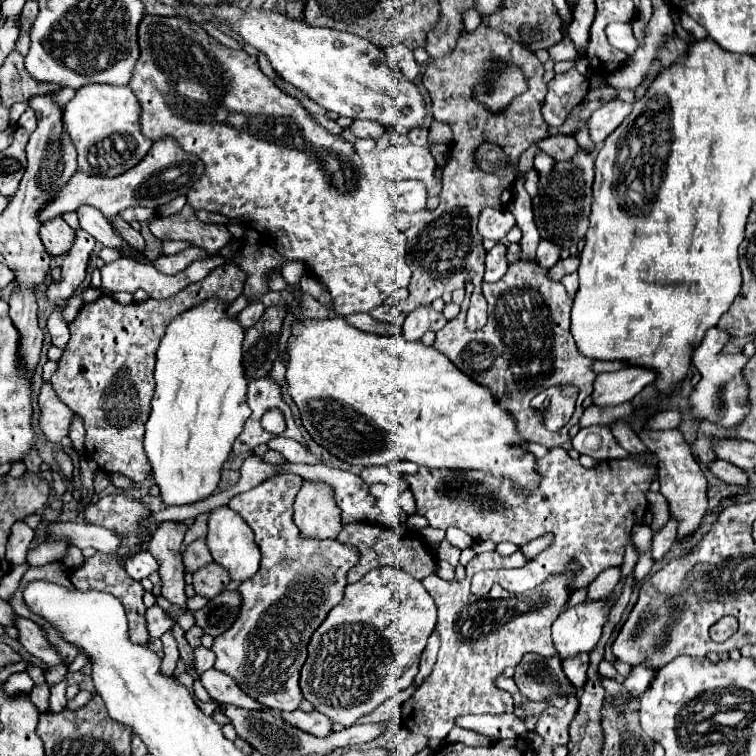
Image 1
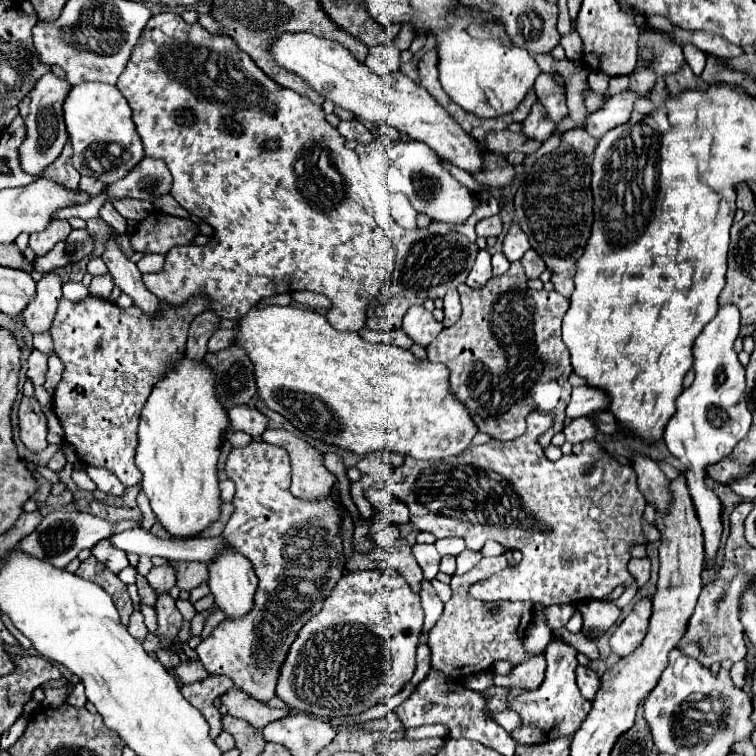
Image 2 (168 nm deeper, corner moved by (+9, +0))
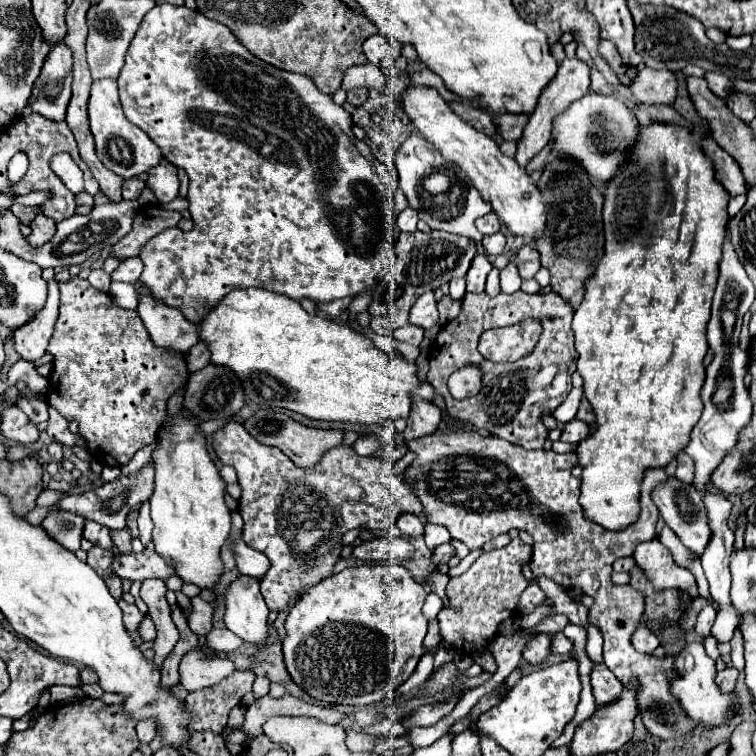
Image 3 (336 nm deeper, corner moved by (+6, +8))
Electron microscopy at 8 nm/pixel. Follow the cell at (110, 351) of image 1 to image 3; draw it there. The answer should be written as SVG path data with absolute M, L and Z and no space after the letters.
M80 277L60 283L60 317L48 343L48 351L54 355L54 367L46 389L48 405L62 417L78 421L80 435L84 437L90 455L110 467L126 465L136 451L156 441L160 423L166 415L166 401L188 379L184 353L154 347L154 341L136 311L118 307L108 293L94 289Z

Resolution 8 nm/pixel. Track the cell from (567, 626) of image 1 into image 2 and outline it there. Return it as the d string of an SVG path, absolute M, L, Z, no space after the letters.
M553 639L545 649L545 657L547 671L543 683L535 691L523 691L519 697L507 703L507 709L519 713L521 717L521 725L509 733L517 745L543 745L557 737L573 735L591 711L591 703L581 695L575 683L575 669L579 665L577 651L571 645Z

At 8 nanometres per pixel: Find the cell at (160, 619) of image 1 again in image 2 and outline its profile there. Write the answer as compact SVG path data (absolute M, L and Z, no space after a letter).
M133 611L133 613L131 613L127 629L129 629L129 633L131 633L135 639L139 639L139 641L143 641L143 639L147 637L147 627L145 627L143 615L141 615L139 611Z

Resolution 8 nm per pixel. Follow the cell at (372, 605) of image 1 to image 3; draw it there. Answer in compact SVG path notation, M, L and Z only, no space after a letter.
M376 563L376 565L354 565L354 567L346 567L344 571L324 579L322 583L318 583L314 589L308 591L308 595L302 595L302 599L290 609L288 617L286 617L286 637L282 641L282 651L284 651L284 663L286 669L292 677L292 681L306 691L312 699L328 703L328 705L372 705L382 701L384 697L388 697L400 683L404 683L412 671L416 669L422 653L424 653L424 637L426 637L426 627L428 621L422 615L422 605L426 599L426 591L420 583L416 583L416 579L412 577L412 573L402 567L400 563Z

